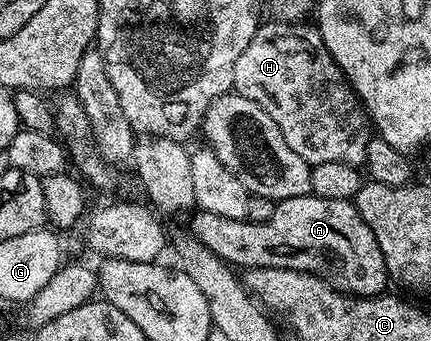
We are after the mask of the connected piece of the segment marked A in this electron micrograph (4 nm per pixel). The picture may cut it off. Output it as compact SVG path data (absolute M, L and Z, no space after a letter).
M288 197L272 206L273 214L266 221L254 219L227 219L225 217L225 253L221 260L230 266L241 265L244 270L255 267L275 267L290 269L300 273L310 273L323 279L340 293L348 293L355 297L375 297L386 292L385 260L383 251L379 251L379 243L375 243L375 235L371 235L371 227L363 223L356 204L343 199L323 199L322 197Z

